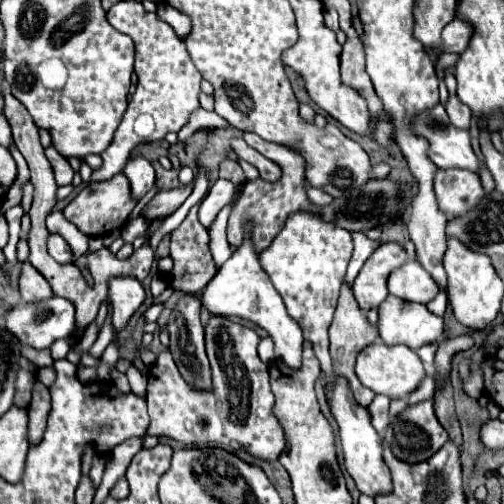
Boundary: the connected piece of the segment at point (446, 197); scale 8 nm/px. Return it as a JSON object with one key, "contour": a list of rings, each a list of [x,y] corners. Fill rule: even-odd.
{"contour":[[[438,169],[434,177],[434,193],[438,199],[438,207],[454,217],[464,215],[470,207],[478,205],[484,189],[480,177],[466,169]]]}

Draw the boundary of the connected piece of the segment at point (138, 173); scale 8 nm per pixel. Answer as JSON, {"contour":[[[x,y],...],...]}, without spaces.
{"contour":[[[134,157],[126,163],[124,167],[124,175],[130,179],[130,185],[132,185],[132,197],[136,201],[140,201],[148,191],[150,187],[154,185],[154,167],[148,159],[144,157]]]}

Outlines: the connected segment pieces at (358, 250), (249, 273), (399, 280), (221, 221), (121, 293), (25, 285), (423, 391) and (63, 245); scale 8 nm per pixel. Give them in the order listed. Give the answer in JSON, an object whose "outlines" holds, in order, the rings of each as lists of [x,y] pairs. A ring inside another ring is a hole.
{"outlines":[[[[352,233],[352,239],[354,239],[354,255],[350,259],[350,265],[348,265],[348,273],[346,273],[346,279],[344,283],[346,285],[352,285],[356,275],[360,273],[364,261],[370,257],[370,253],[378,247],[378,241],[372,241],[368,239],[364,233]]],[[[250,237],[234,251],[234,255],[218,269],[214,279],[206,285],[204,307],[210,315],[228,317],[228,319],[240,317],[240,319],[248,319],[248,321],[256,323],[258,327],[268,331],[268,335],[272,337],[276,359],[284,361],[290,369],[298,369],[302,365],[302,343],[304,343],[302,329],[288,315],[288,311],[282,303],[282,297],[278,295],[278,291],[274,289],[270,279],[266,279],[266,273],[262,271],[260,263],[258,263],[258,255],[252,247]]],[[[408,261],[402,267],[394,269],[388,277],[388,291],[404,301],[428,303],[438,295],[438,285],[430,279],[430,273],[422,269],[420,263]]],[[[226,205],[226,211],[220,211],[216,221],[208,229],[208,233],[210,233],[210,249],[212,249],[216,265],[222,265],[232,255],[232,247],[226,241],[226,221],[228,221],[228,215],[230,215],[230,205]]],[[[112,277],[108,279],[108,299],[112,303],[112,325],[122,331],[132,313],[142,305],[146,293],[134,277]]],[[[22,263],[22,273],[18,279],[18,289],[22,295],[22,301],[42,301],[42,299],[50,299],[54,293],[50,291],[50,285],[46,283],[46,279],[28,263]]],[[[428,373],[428,375],[420,381],[420,385],[416,387],[416,391],[410,393],[408,403],[414,405],[414,403],[420,403],[420,401],[426,401],[426,399],[430,399],[430,397],[434,395],[434,391],[436,391],[436,387],[434,387],[434,377],[432,377],[432,373]]],[[[50,233],[50,235],[48,235],[48,241],[46,241],[46,247],[48,247],[48,253],[50,253],[58,263],[70,263],[70,259],[72,259],[70,247],[68,247],[68,243],[66,243],[60,235]]]]}

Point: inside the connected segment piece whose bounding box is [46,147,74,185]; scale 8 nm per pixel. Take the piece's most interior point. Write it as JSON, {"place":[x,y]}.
{"place":[62,170]}

